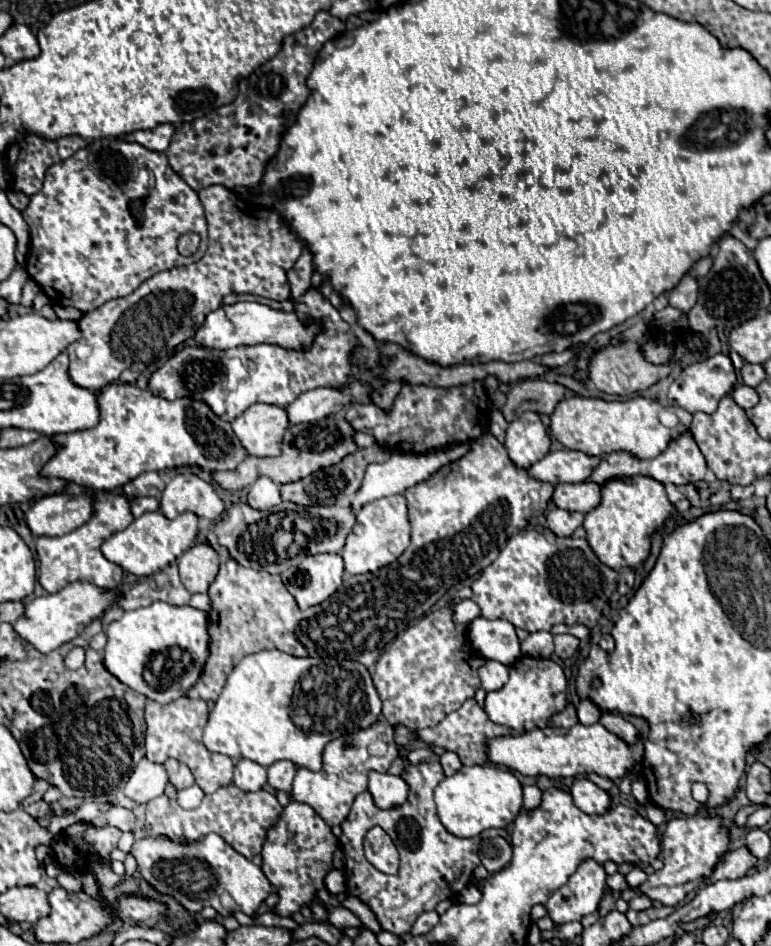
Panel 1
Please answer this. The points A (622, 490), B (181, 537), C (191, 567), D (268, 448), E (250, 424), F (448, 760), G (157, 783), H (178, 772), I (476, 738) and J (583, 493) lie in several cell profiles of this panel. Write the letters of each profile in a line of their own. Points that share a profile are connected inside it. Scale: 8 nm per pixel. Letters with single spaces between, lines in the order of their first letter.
A
B
C
D E
F
G
H
I
J

